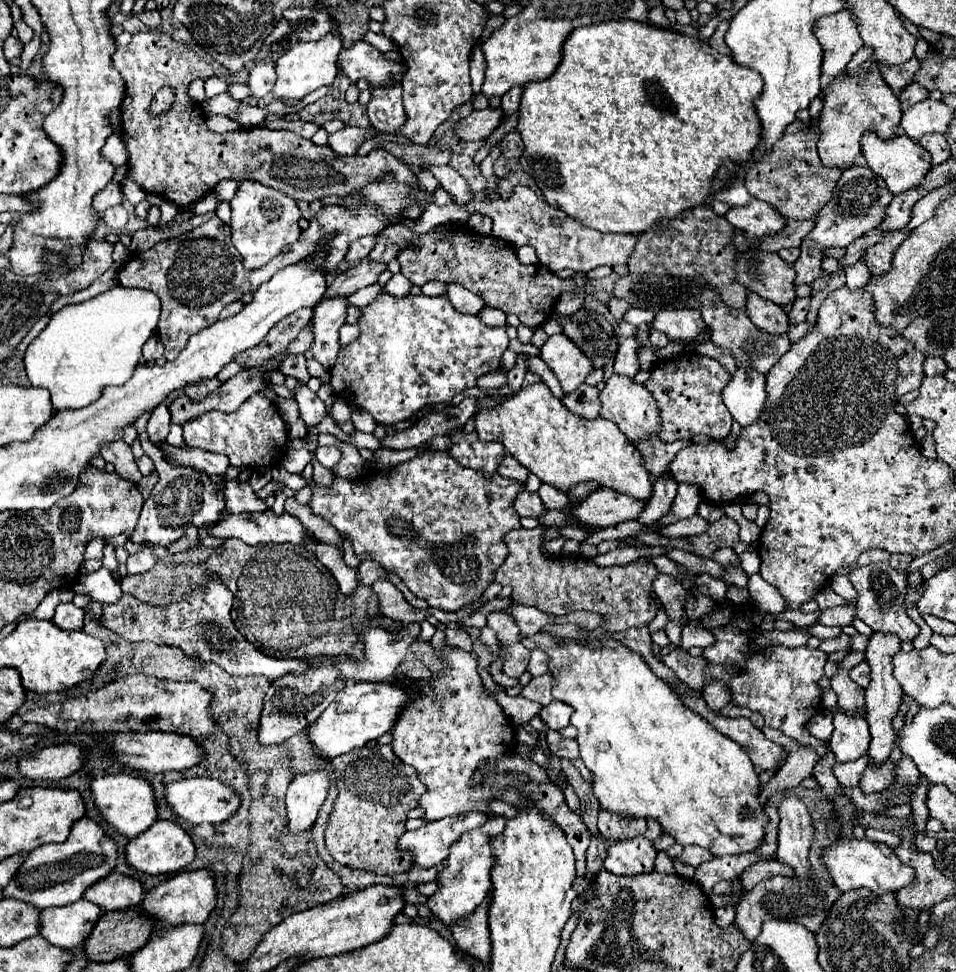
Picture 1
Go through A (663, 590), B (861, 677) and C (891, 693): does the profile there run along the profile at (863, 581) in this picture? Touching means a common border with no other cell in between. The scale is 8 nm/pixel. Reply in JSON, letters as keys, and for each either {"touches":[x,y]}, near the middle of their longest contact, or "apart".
{"A":"apart","B":"apart","C":{"touches":[889,632]}}

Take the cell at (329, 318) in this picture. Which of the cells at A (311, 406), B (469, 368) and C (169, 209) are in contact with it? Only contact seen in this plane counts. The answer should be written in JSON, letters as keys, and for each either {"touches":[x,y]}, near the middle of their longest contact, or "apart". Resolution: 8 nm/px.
{"A":"apart","B":{"touches":[336,358]},"C":"apart"}

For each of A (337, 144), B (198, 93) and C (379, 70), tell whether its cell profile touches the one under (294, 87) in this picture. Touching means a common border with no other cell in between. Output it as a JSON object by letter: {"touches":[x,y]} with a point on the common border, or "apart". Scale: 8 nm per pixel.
{"A":"apart","B":"apart","C":{"touches":[336,59]}}

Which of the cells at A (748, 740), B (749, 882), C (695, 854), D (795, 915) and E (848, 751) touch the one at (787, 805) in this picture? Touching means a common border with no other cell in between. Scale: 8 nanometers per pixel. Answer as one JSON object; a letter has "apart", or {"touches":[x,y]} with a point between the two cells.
{"A":"apart","B":{"touches":[786,864]},"C":"apart","D":{"touches":[802,879]},"E":"apart"}

